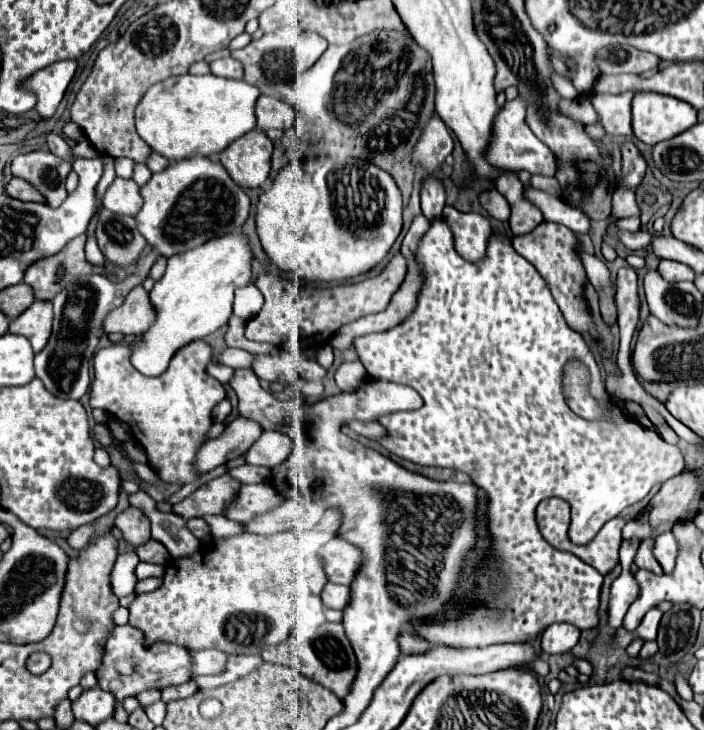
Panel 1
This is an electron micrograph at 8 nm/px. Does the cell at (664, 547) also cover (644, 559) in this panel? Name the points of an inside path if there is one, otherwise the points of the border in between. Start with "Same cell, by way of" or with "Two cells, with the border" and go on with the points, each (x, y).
Two cells, with the border (654, 539), (654, 546), (652, 551), (654, 557), (656, 557), (657, 559), (657, 562), (659, 562), (659, 564), (661, 565), (664, 575)

